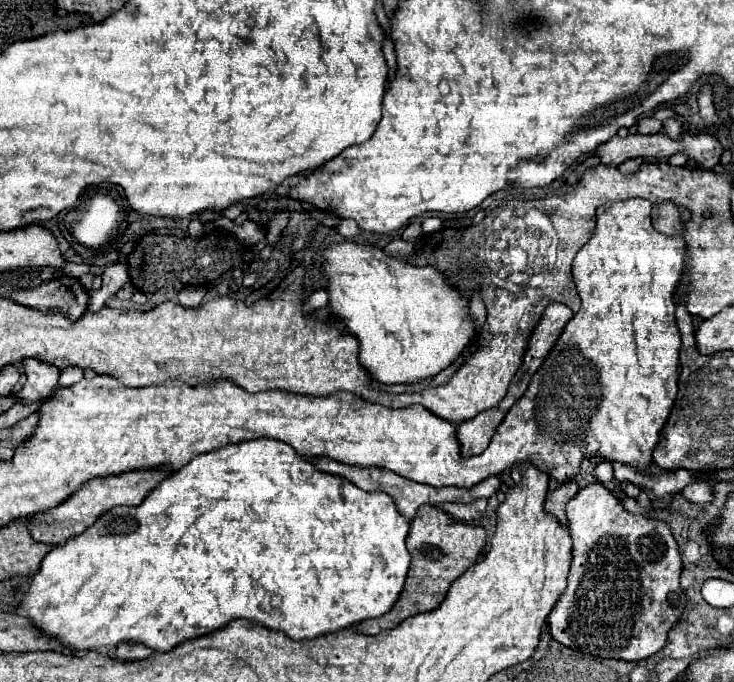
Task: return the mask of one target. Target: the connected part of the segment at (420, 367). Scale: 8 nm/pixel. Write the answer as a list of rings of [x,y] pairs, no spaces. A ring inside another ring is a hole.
[[[360,242],[330,244],[322,252],[322,272],[326,278],[328,306],[334,322],[344,324],[344,332],[358,338],[360,366],[368,368],[374,380],[382,384],[414,384],[434,378],[448,368],[478,334],[468,310],[468,298],[460,298],[454,286],[440,278],[440,270],[418,268],[406,260],[384,254],[382,248]]]

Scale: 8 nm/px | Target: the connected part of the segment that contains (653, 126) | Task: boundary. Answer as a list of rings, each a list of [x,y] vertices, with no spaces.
[[[640,118],[638,132],[640,134],[658,134],[662,132],[662,122],[656,118]]]

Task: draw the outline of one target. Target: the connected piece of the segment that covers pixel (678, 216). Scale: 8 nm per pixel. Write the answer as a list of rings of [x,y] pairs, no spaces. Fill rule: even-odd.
[[[664,202],[662,206],[654,208],[654,216],[652,216],[652,224],[658,232],[668,234],[668,236],[680,236],[684,230],[684,220],[688,218],[686,212],[676,210],[676,204],[672,202]]]

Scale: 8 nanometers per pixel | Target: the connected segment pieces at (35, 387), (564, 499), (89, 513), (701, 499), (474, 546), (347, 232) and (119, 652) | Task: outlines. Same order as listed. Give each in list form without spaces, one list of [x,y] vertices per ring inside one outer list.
[[[28,358],[28,360],[24,360],[24,374],[26,374],[26,382],[12,396],[18,402],[30,404],[30,402],[46,398],[54,390],[58,376],[60,376],[60,370],[52,364],[44,364],[40,360]]]
[[[576,480],[574,482],[562,482],[546,498],[546,510],[556,514],[562,524],[568,522],[568,518],[566,518],[566,504],[572,500],[572,496],[578,492],[578,488],[580,486],[578,486]]]
[[[136,470],[136,472],[124,472],[110,478],[94,478],[86,482],[76,494],[72,494],[60,506],[44,514],[36,514],[34,520],[30,522],[32,538],[44,544],[64,544],[66,540],[82,534],[86,526],[92,526],[96,518],[100,518],[108,510],[116,506],[140,506],[140,502],[148,496],[148,492],[154,490],[156,484],[160,484],[166,476],[168,476],[168,470]]]
[[[700,480],[700,482],[690,482],[684,490],[682,490],[682,496],[692,502],[692,504],[700,504],[700,506],[708,506],[708,502],[712,500],[712,488]]]
[[[430,504],[420,506],[416,510],[416,518],[410,522],[410,534],[406,538],[406,546],[412,556],[412,564],[410,564],[410,572],[406,578],[406,586],[404,586],[398,602],[394,604],[394,608],[388,614],[374,618],[374,620],[364,620],[364,622],[356,624],[354,628],[360,630],[360,634],[376,636],[380,630],[396,628],[402,620],[416,616],[422,610],[438,608],[442,604],[450,584],[464,570],[468,570],[472,564],[476,564],[484,544],[486,544],[486,530],[482,526],[462,524],[462,522],[450,518],[448,514],[444,514],[442,508],[438,508],[438,516],[436,516],[436,506],[430,506]]]
[[[342,220],[342,222],[336,226],[336,230],[338,230],[344,238],[348,238],[348,240],[352,240],[354,236],[358,236],[358,232],[360,232],[360,228],[358,228],[358,224],[356,224],[354,220]]]
[[[124,642],[120,646],[116,646],[114,656],[118,660],[144,660],[152,654],[152,648],[148,646],[140,646],[138,642]]]

